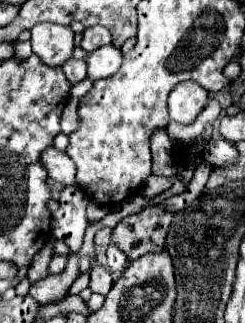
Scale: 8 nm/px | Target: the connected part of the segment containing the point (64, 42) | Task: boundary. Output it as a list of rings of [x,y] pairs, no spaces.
[[[39,23],[31,29],[31,45],[45,65],[59,67],[73,55],[73,31],[69,25]]]

